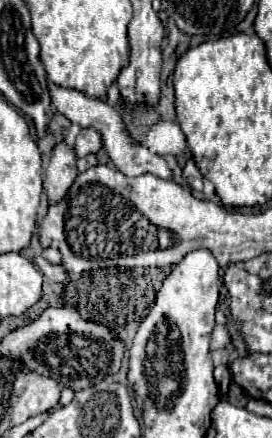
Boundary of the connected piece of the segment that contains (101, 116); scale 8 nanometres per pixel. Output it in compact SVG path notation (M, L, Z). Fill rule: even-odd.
M49 84L49 90L51 90L51 100L53 100L53 106L57 108L57 112L61 112L63 116L67 116L71 122L79 124L81 128L95 128L99 130L101 134L101 140L103 140L103 146L109 154L109 158L113 160L113 164L127 176L137 176L137 174L155 174L159 178L171 178L171 170L167 166L167 162L157 156L157 154L151 154L143 144L137 144L133 142L133 138L125 132L123 128L123 122L121 122L121 116L115 108L111 108L105 100L95 100L95 98L89 98L85 96L83 92L77 92L77 90L69 90L69 88L61 88L57 84Z

